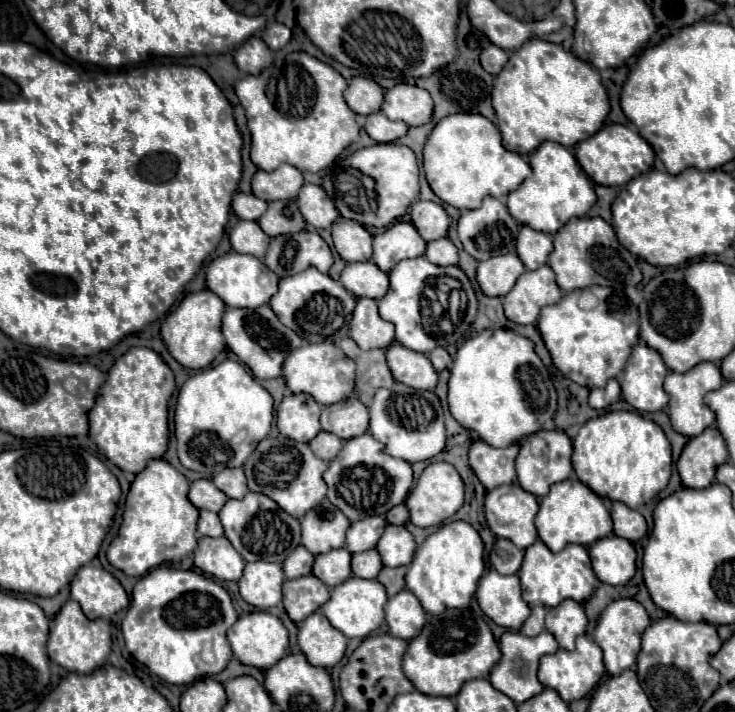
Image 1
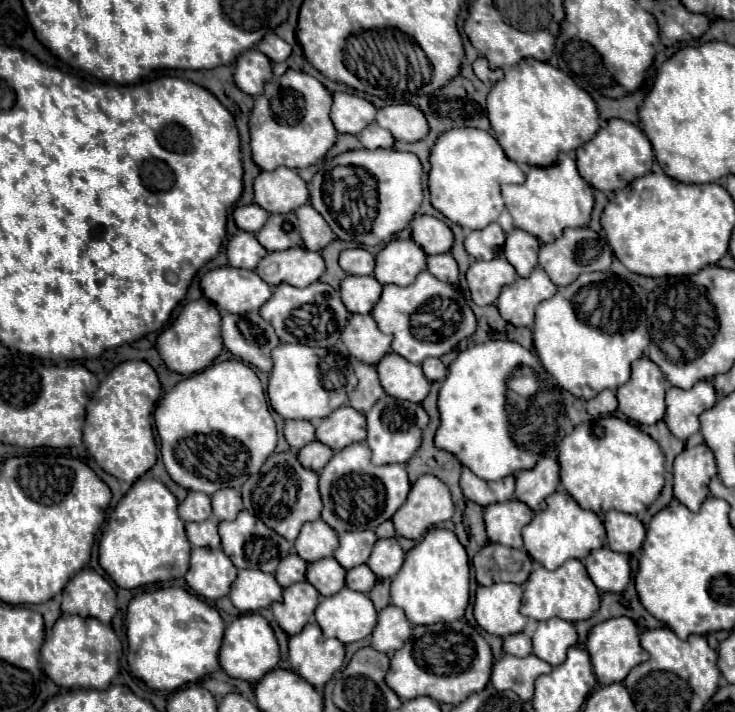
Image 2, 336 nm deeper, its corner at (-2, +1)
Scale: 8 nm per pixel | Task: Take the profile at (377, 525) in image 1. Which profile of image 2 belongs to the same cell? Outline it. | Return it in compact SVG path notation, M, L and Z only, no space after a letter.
M348 531L340 535L340 545L334 551L334 559L348 571L356 565L362 565L368 561L374 543L378 537L374 531Z

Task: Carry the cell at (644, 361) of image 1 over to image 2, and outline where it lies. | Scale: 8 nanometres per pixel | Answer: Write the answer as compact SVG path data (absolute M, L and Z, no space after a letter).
M648 357L632 363L630 381L616 389L618 409L640 425L654 425L666 413L666 377Z

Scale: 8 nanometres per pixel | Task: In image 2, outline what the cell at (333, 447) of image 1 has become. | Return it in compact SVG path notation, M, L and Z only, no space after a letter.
M312 441L308 443L304 449L298 451L298 461L306 467L306 469L312 469L312 471L320 471L324 469L324 465L332 459L332 449L328 449L324 443L320 441Z

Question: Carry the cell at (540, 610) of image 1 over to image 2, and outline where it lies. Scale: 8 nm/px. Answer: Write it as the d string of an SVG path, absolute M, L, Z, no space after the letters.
M514 633L504 637L502 651L514 657L526 657L532 653L532 639L526 633Z

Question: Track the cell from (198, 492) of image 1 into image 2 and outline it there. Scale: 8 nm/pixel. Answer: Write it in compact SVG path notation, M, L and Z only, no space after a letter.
M188 493L184 501L178 505L178 515L182 521L206 521L212 517L210 497L206 493Z

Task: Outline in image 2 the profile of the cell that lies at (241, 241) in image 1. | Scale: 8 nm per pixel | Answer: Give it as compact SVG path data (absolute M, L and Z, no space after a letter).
M238 231L226 247L226 255L232 267L238 269L256 269L258 261L266 255L266 249L256 241L254 233Z

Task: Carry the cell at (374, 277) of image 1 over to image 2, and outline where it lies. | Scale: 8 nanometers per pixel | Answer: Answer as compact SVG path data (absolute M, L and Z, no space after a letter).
M348 275L340 283L340 295L350 313L370 313L380 299L382 285L374 277Z

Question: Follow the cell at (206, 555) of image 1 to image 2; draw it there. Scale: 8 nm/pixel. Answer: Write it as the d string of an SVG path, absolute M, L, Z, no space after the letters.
M192 549L186 583L198 597L216 601L228 595L236 575L236 567L222 549Z

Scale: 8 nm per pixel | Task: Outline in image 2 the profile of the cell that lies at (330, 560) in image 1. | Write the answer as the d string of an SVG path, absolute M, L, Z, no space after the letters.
M334 557L314 561L312 565L308 565L308 571L306 571L306 581L312 583L316 591L324 597L336 595L344 587L344 577L346 577L346 571L340 569L340 565L336 565Z

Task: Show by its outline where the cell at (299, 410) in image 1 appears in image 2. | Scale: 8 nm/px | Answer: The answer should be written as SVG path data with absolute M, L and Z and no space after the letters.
M300 419L286 421L284 437L290 447L302 449L304 445L308 445L314 439L314 425L310 421L300 421Z

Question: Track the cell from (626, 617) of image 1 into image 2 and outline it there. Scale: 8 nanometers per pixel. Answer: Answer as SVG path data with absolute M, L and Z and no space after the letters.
M616 617L616 619L608 619L604 623L598 623L588 635L586 651L590 655L592 671L600 685L624 681L624 677L630 673L632 667L636 667L648 659L648 653L644 653L644 649L640 647L640 641L638 641L638 627L628 617Z

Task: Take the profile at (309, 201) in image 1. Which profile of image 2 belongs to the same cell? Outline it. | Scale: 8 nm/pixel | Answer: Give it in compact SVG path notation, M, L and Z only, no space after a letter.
M310 203L302 205L294 213L298 217L302 243L308 251L322 251L326 245L334 241L332 229L328 229L328 223L324 221L324 217L320 217L320 213L316 213L316 209L312 209Z

